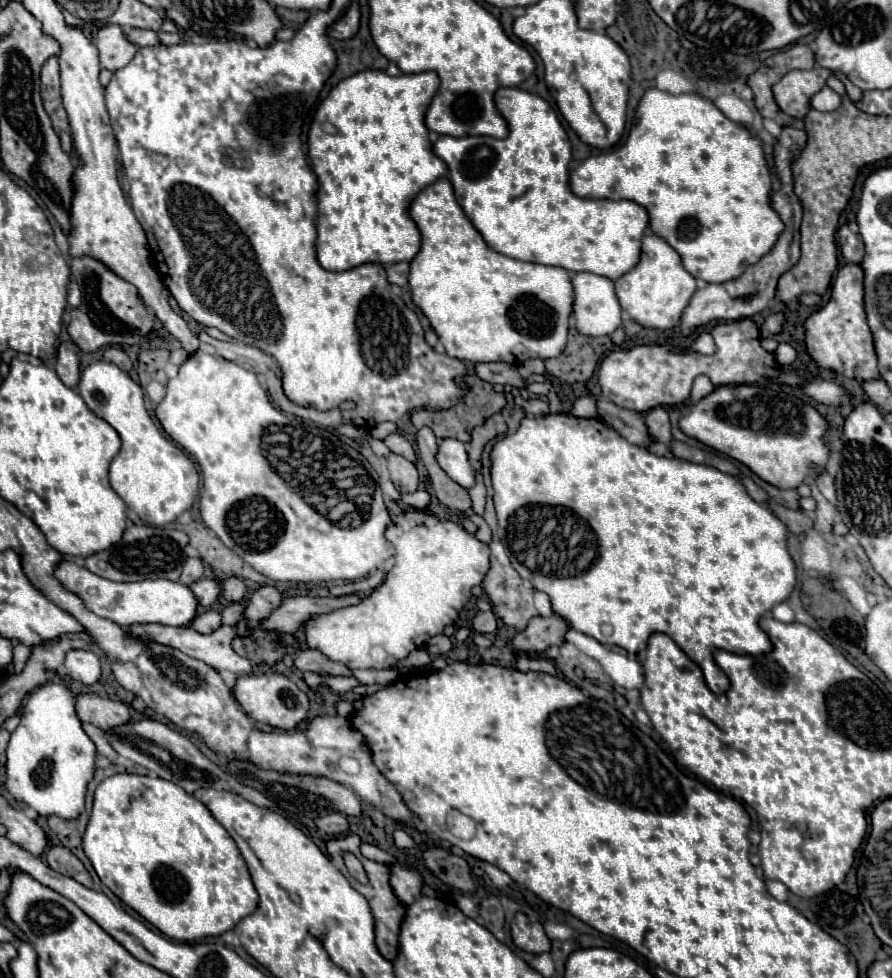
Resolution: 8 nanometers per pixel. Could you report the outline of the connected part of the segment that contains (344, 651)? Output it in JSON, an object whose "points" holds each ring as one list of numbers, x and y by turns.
{"points":[[399,511,399,513,391,513,391,525,385,531,385,537,395,545,395,565,391,567,391,571,387,573,385,581,373,589,371,595,363,597,361,603,353,605,353,607,341,607,341,611,331,611,329,615,317,615,317,619,309,619,309,623,305,623,305,639,309,649,317,649,321,651,329,661,337,661,337,663,345,663,349,669,385,669,385,667,393,667,397,661,405,659,413,649,423,647,431,637,443,633,443,629,449,623,455,623,459,619,459,613,463,611,463,607,467,605,469,597,471,597,471,587,481,585,485,579,485,571,489,571,489,545,481,543,475,535,467,533,463,527,459,527,459,523,455,521,441,521,435,513,431,511]]}

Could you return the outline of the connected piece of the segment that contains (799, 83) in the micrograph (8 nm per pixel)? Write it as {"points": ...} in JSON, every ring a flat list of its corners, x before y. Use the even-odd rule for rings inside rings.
{"points":[[813,67,809,71,789,71,781,77,781,81,777,81,773,85,773,95,775,101,779,105,779,109,791,117,799,117,803,119,803,113,809,109,809,99,811,95,815,95,817,91,821,91,825,87,825,79,827,79,827,69,823,67]]}

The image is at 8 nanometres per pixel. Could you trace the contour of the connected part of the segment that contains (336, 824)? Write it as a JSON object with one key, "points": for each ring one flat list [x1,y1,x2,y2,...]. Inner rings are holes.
{"points":[[329,813,325,817,317,817,315,819,315,825,325,831,327,835,331,837,337,837,337,835,345,835,347,829,349,829,349,823,347,823,347,817,341,815,341,813]]}

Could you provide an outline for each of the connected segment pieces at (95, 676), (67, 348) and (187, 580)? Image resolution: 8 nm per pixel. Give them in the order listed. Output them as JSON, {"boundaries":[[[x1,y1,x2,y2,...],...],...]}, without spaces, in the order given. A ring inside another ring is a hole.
{"boundaries":[[[69,651,65,657,65,671,67,675,77,681,77,683,85,683,85,685,93,685,99,681,101,677,101,665,99,665,99,657,91,651]],[[71,341,59,343,55,371,57,371,57,377,67,387,77,387,77,383,79,383,79,355]],[[189,557,185,561,183,573,181,573,181,583,183,585,191,585,193,581,197,581,201,577,203,577,203,561,199,557]]]}

